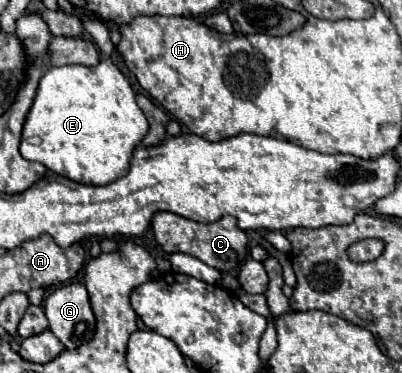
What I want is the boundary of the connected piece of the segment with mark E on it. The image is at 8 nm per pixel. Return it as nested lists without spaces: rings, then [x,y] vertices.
[[[86,19],[83,21],[83,27],[93,38],[94,43],[98,45],[101,52],[100,64],[90,68],[90,66],[54,66],[54,68],[48,68],[44,72],[44,76],[40,78],[40,84],[38,84],[38,90],[36,90],[36,96],[34,96],[34,102],[28,110],[28,116],[26,116],[26,122],[24,122],[24,130],[22,130],[22,140],[20,140],[20,154],[30,160],[30,162],[40,162],[44,164],[48,170],[72,180],[72,182],[78,182],[78,184],[110,184],[112,180],[118,180],[120,176],[124,176],[128,172],[128,164],[130,164],[130,158],[132,158],[132,150],[142,142],[142,138],[148,134],[148,120],[144,116],[144,112],[138,108],[136,104],[136,96],[134,96],[134,90],[130,86],[130,82],[124,78],[124,74],[112,64],[111,54],[113,53],[115,46],[111,42],[109,37],[109,29],[98,20]]]

